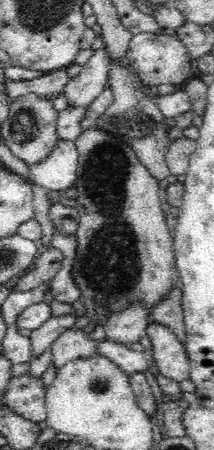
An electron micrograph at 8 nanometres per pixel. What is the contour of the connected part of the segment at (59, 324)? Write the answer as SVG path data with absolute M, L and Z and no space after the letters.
M77 313L61 315L61 317L51 317L41 327L34 329L29 337L33 347L33 358L31 360L38 359L67 328L73 328L77 319Z

